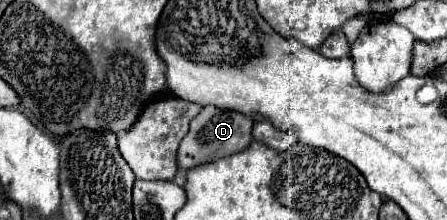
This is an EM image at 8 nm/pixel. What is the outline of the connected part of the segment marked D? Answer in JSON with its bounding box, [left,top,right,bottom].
[178,107,252,171]

